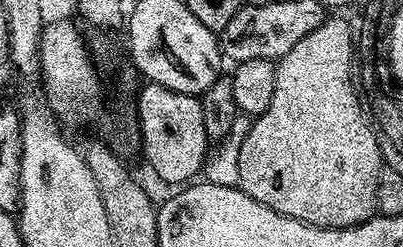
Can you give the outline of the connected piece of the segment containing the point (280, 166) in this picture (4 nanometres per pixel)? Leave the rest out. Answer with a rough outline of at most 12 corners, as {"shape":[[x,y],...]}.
{"shape":[[345,22],[276,63],[241,191],[328,230],[377,210],[383,159]]}

